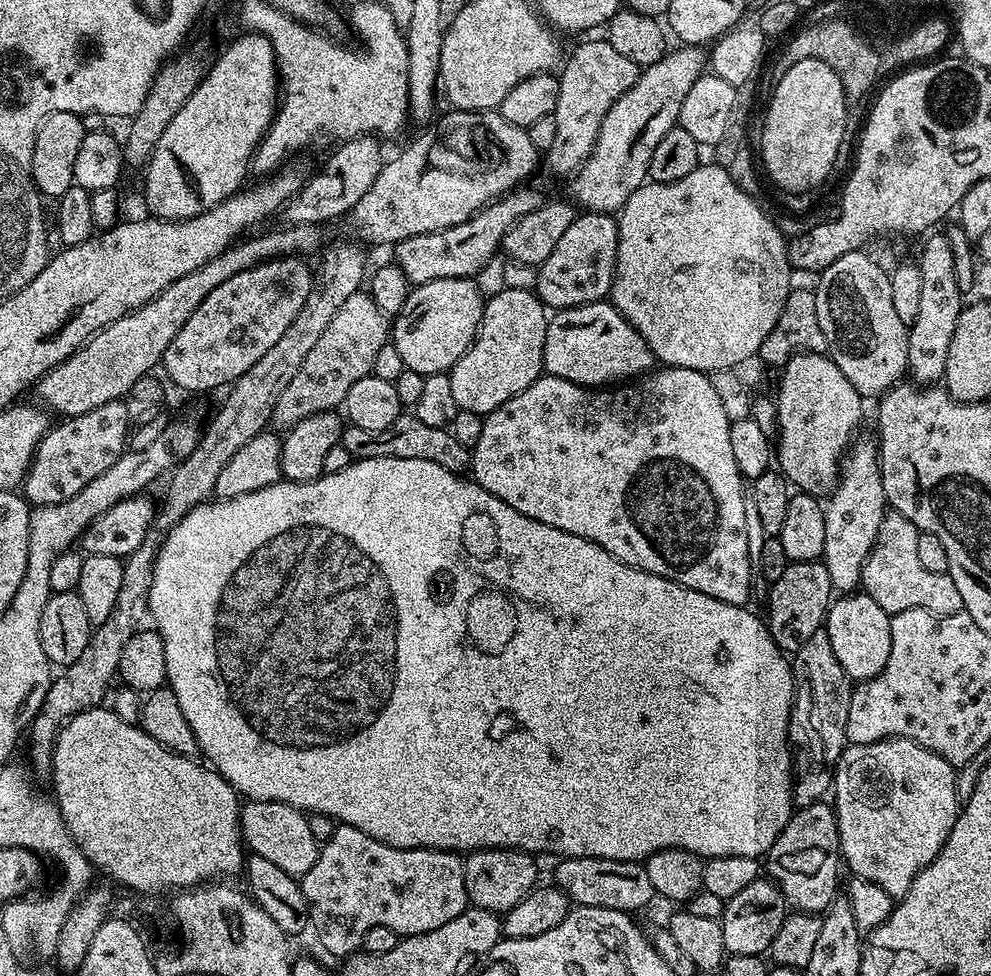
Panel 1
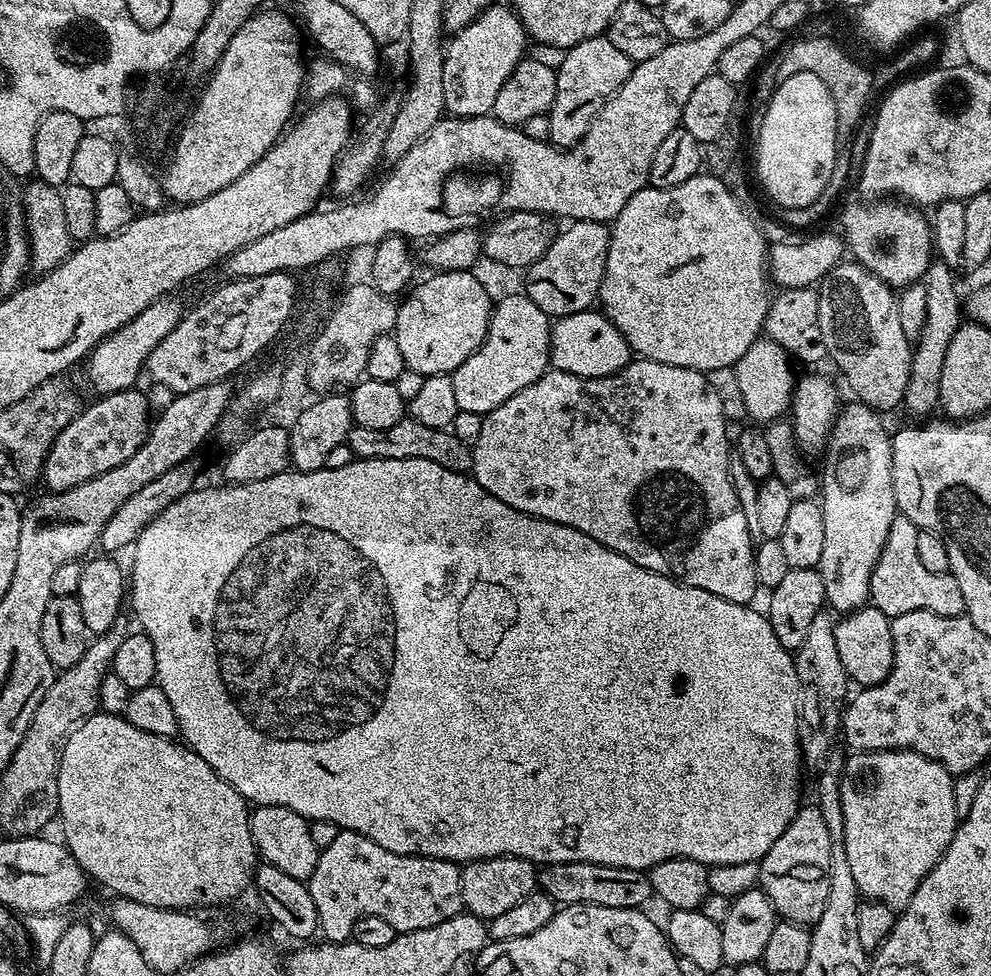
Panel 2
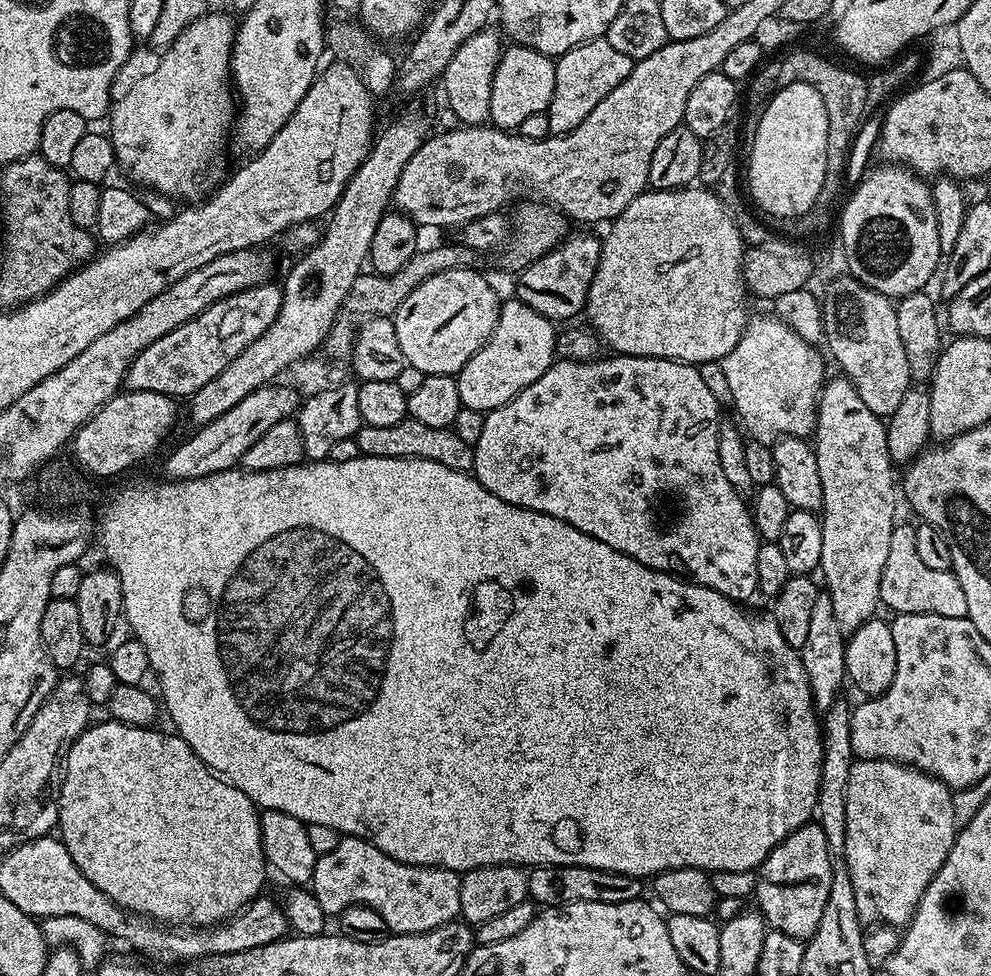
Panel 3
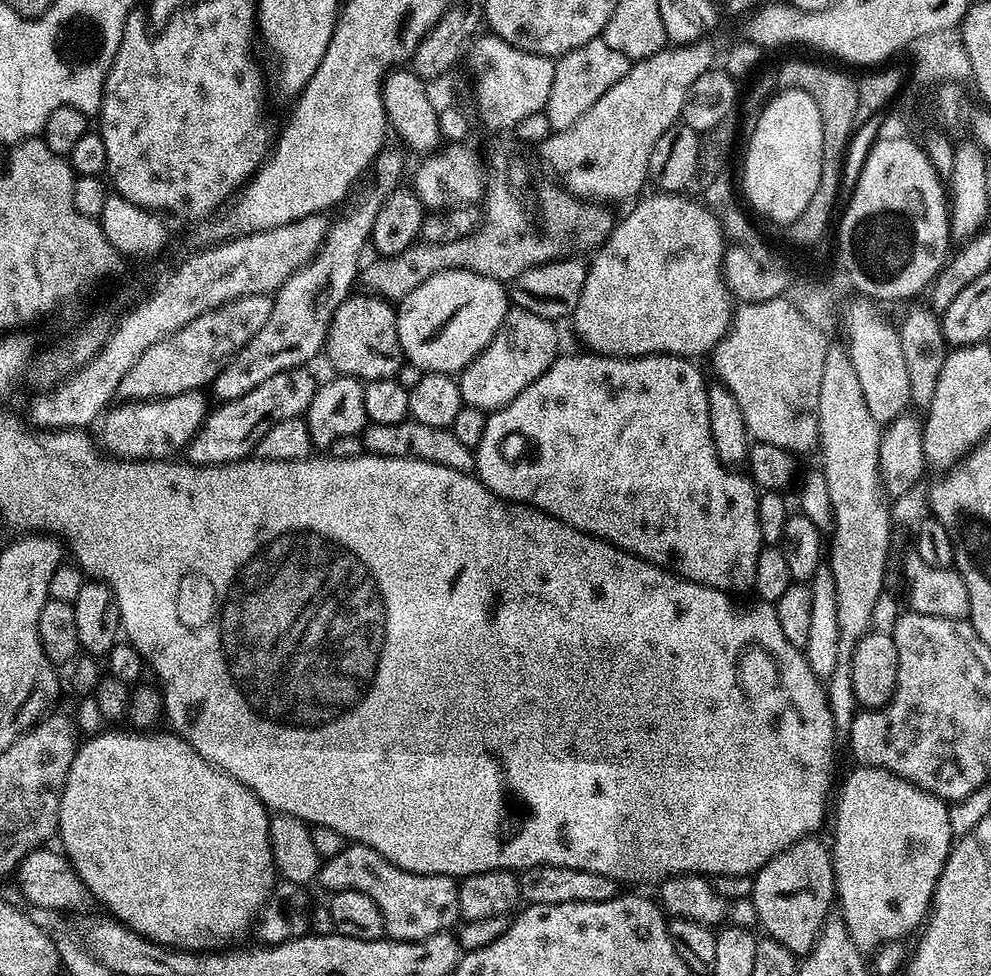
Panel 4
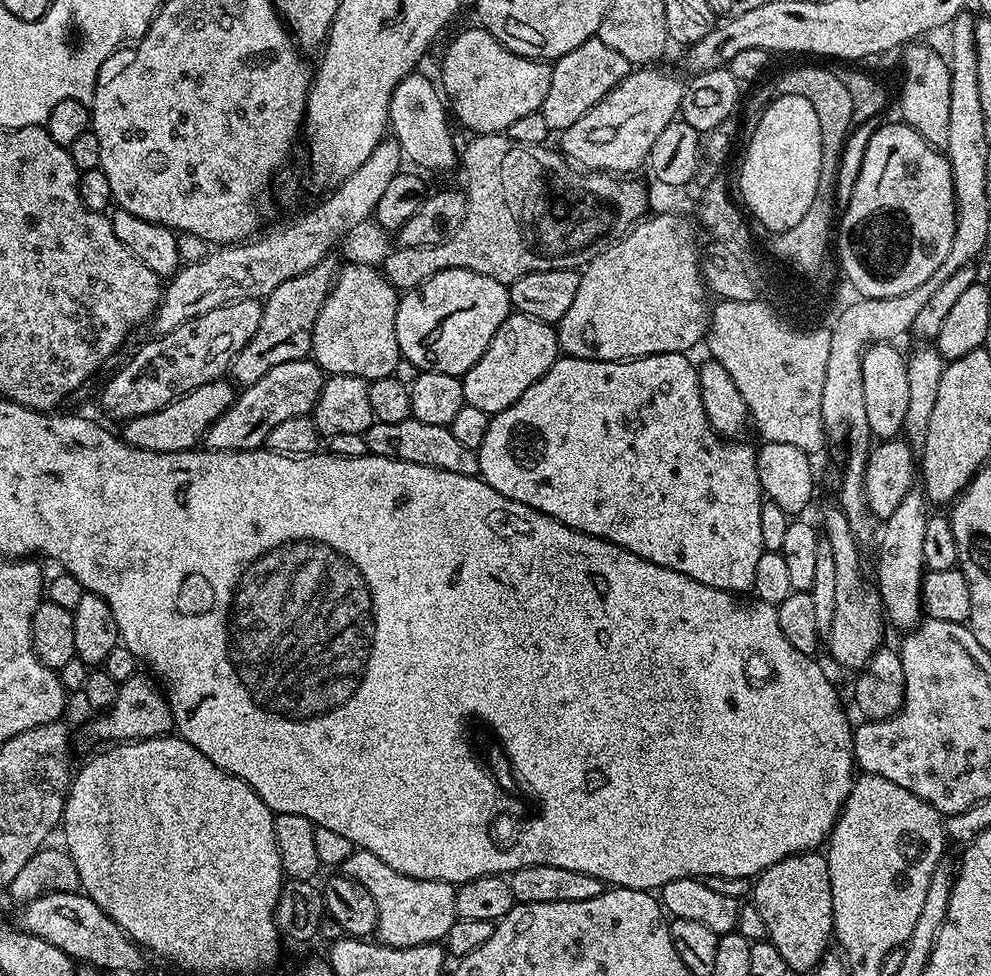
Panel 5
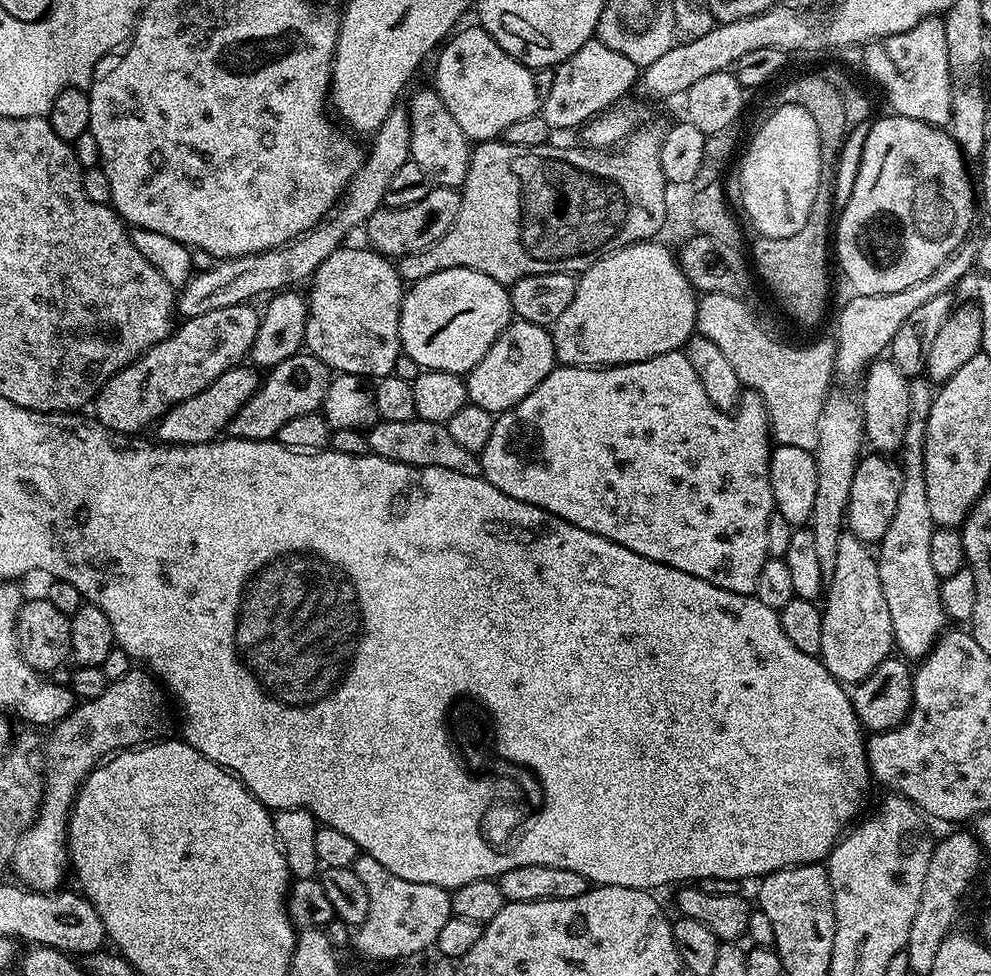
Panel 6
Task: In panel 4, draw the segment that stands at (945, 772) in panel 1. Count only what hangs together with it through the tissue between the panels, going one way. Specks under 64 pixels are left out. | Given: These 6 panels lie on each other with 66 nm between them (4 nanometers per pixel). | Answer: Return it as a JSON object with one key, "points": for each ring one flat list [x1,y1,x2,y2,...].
{"points":[[863,766,853,769,845,778,844,785,842,780,834,800,836,829,830,839,830,851,838,911,846,922,846,930,850,930,854,946,858,946,860,952,871,954,886,942,908,938,912,931,915,933,925,923,932,907,936,883,952,851,954,837,945,801,890,770]]}

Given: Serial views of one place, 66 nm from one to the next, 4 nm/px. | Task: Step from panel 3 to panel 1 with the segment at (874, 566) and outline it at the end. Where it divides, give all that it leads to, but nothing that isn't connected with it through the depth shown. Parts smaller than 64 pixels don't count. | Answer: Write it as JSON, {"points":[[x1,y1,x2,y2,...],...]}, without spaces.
{"points":[[853,439,840,461,840,478,836,481,826,500,826,546,822,563,830,573,833,589,840,594,852,594,860,588,862,566,878,538,878,526,882,526,884,514,889,507,882,490,880,473,880,450,875,439]]}

